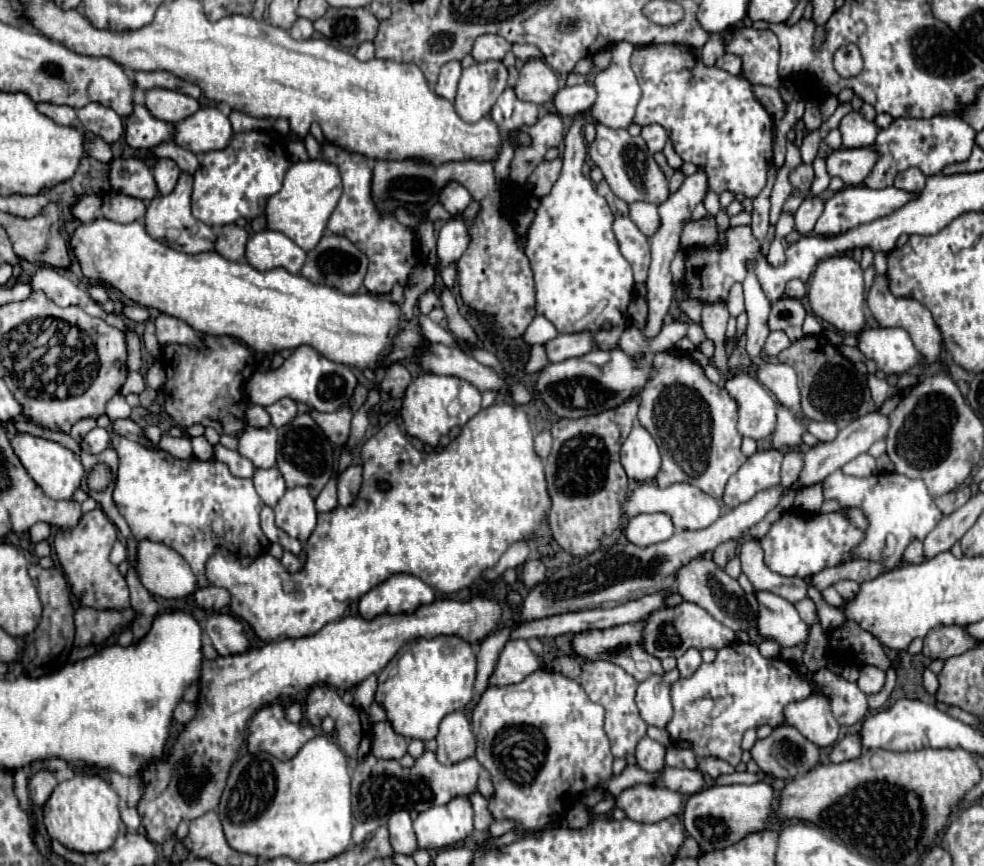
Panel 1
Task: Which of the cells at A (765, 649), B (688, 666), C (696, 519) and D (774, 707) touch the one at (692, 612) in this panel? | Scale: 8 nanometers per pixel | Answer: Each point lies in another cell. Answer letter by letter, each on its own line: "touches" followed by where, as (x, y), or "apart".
A: apart
B: touches (688, 649)
C: apart
D: touches (727, 646)

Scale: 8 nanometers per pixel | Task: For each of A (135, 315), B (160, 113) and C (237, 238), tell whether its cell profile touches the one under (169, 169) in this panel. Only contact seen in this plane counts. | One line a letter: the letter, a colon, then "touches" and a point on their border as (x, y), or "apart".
A: apart
B: apart
C: apart

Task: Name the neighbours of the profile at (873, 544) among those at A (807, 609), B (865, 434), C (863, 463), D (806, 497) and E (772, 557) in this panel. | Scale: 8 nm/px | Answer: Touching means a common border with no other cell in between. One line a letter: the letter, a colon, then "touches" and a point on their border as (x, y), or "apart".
A: apart
B: touches (830, 474)
C: touches (857, 476)
D: touches (822, 490)
E: touches (859, 544)

